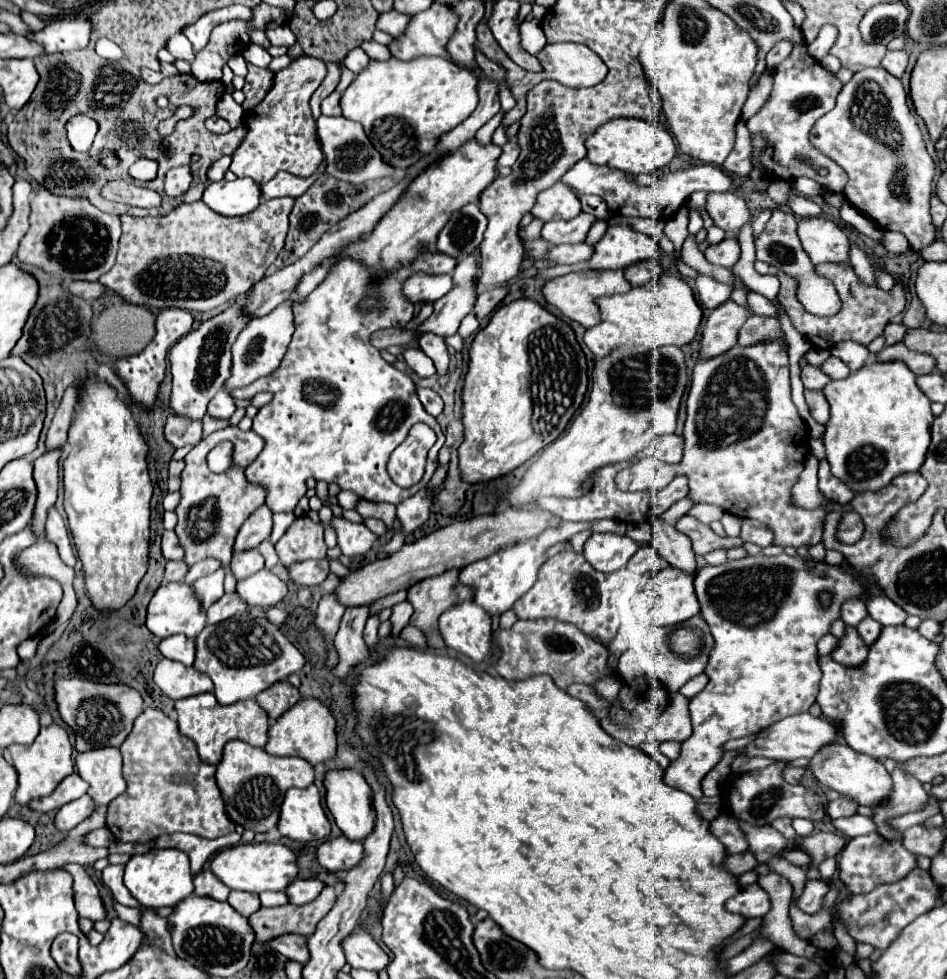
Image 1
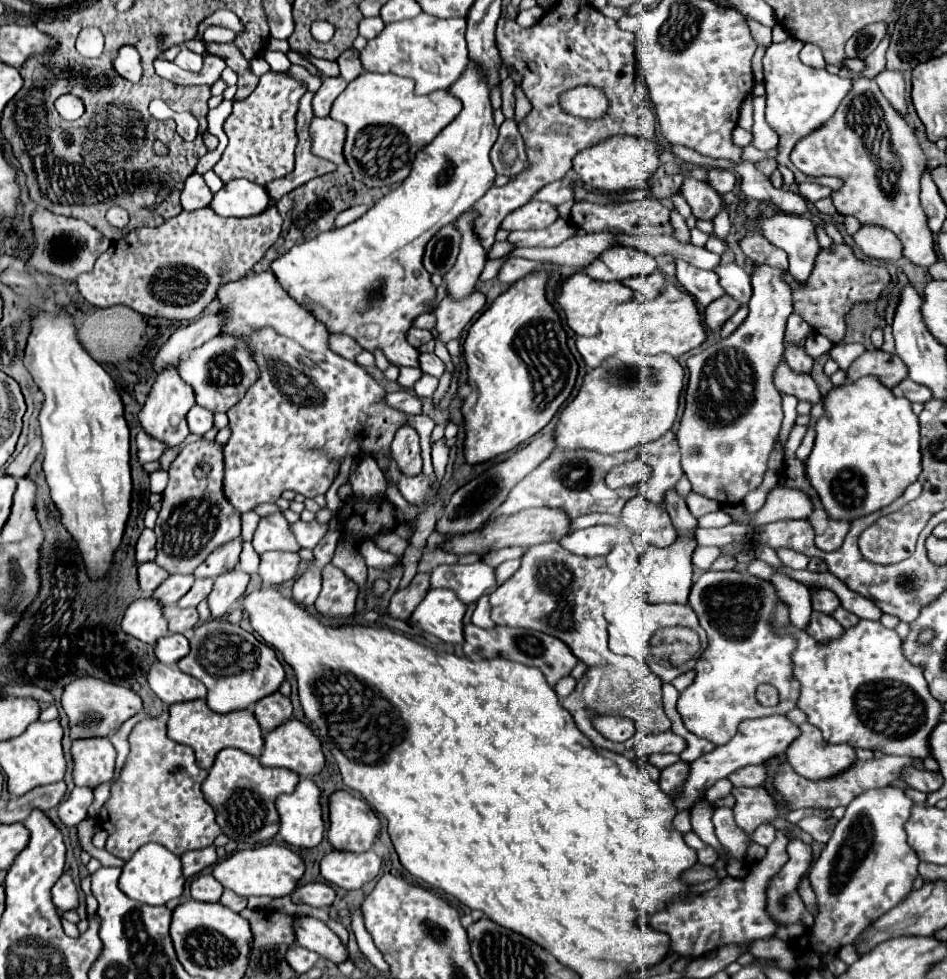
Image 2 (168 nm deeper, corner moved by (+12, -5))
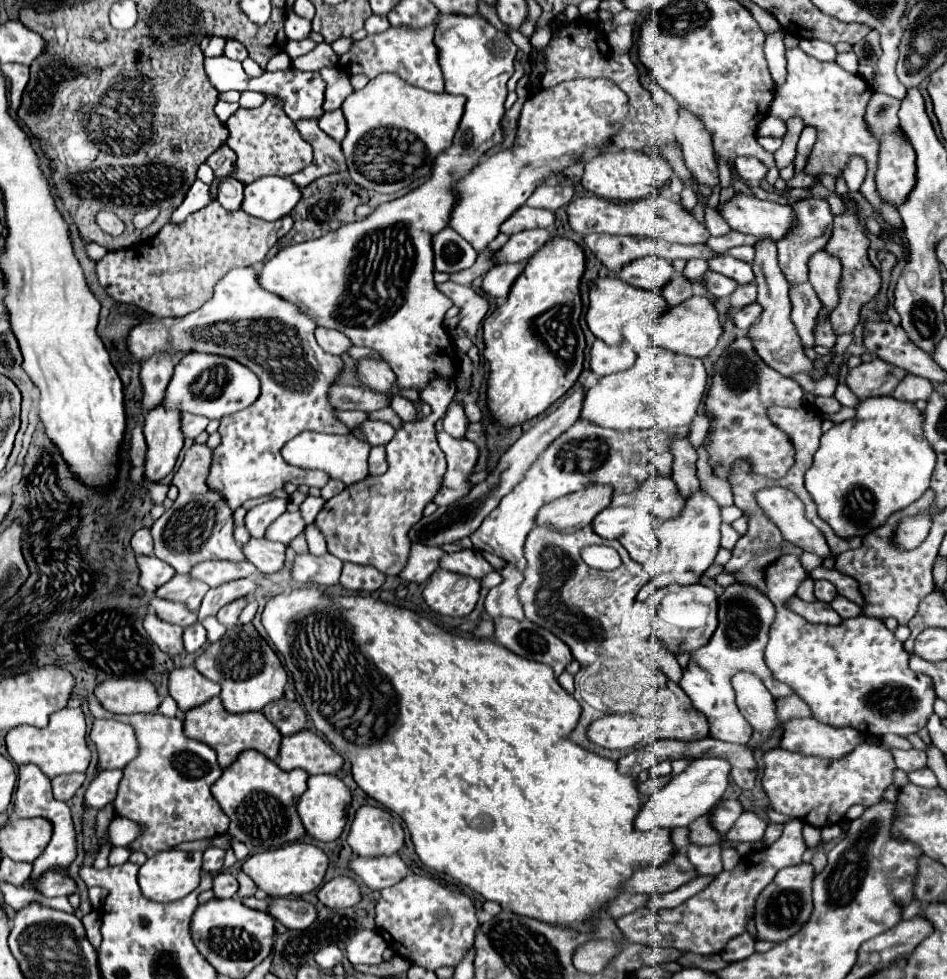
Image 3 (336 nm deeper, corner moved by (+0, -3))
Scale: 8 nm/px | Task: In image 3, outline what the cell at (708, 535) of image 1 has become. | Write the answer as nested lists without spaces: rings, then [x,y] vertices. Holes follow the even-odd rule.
[[[675,437],[669,441],[669,451],[673,455],[673,481],[677,483],[683,497],[689,497],[699,487],[697,479],[697,451],[691,443],[687,443],[689,437]]]

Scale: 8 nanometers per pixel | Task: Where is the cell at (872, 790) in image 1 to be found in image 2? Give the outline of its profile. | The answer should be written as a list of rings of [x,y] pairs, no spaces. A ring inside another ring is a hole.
[[[809,723],[801,725],[801,737],[799,741],[795,741],[789,749],[787,749],[787,761],[791,763],[791,767],[805,779],[809,781],[821,781],[821,779],[831,779],[843,771],[847,771],[855,761],[855,749],[849,745],[829,745],[823,741],[821,731]]]

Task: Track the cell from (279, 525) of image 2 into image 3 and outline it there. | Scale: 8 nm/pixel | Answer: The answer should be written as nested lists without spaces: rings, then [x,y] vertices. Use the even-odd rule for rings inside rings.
[[[271,499],[261,505],[255,505],[245,515],[245,527],[251,535],[265,537],[265,527],[269,527],[269,523],[273,523],[273,519],[277,519],[277,515],[285,511],[285,505],[287,499]]]

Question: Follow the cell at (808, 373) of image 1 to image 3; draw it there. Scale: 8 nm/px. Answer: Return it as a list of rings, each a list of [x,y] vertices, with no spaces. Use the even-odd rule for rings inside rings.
[[[809,281],[791,285],[789,299],[793,305],[791,319],[797,327],[797,333],[801,339],[805,339],[805,349],[811,349],[813,347],[813,325],[815,325],[815,317],[821,311],[821,301]]]

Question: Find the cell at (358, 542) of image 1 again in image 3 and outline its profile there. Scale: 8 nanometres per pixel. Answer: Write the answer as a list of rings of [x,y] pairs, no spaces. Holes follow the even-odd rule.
[[[285,511],[283,515],[279,515],[269,527],[265,537],[269,541],[279,541],[279,543],[289,543],[293,537],[297,537],[305,527],[305,521],[299,513],[289,513]]]

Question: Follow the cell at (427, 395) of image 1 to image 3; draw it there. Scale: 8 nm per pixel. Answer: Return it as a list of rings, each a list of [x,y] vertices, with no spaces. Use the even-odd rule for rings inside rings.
[[[333,383],[329,387],[327,401],[337,409],[359,409],[359,411],[377,411],[391,403],[391,399],[385,395],[343,383]]]

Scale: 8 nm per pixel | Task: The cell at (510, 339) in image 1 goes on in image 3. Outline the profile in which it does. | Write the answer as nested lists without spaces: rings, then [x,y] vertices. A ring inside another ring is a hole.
[[[553,235],[533,257],[527,259],[519,279],[511,285],[507,303],[495,309],[483,323],[485,359],[489,361],[487,405],[501,427],[513,427],[543,413],[567,389],[573,387],[583,369],[585,337],[579,327],[583,301],[579,283],[585,273],[585,251],[571,239]]]

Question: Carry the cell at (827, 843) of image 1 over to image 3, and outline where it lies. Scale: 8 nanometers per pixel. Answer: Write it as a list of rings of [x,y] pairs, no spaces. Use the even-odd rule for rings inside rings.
[[[799,863],[793,867],[785,867],[781,869],[773,883],[769,887],[765,887],[757,901],[755,901],[755,925],[757,925],[757,939],[759,941],[773,941],[773,943],[781,943],[785,939],[789,939],[791,935],[795,935],[805,921],[811,915],[811,879],[813,879],[813,865],[811,863]]]

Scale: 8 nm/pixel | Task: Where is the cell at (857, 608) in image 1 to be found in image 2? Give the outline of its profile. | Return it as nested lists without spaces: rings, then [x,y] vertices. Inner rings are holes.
[[[817,589],[817,591],[813,591],[811,601],[813,601],[813,609],[815,611],[827,613],[827,615],[831,615],[835,609],[841,607],[839,597],[833,591],[829,591],[829,589]]]

